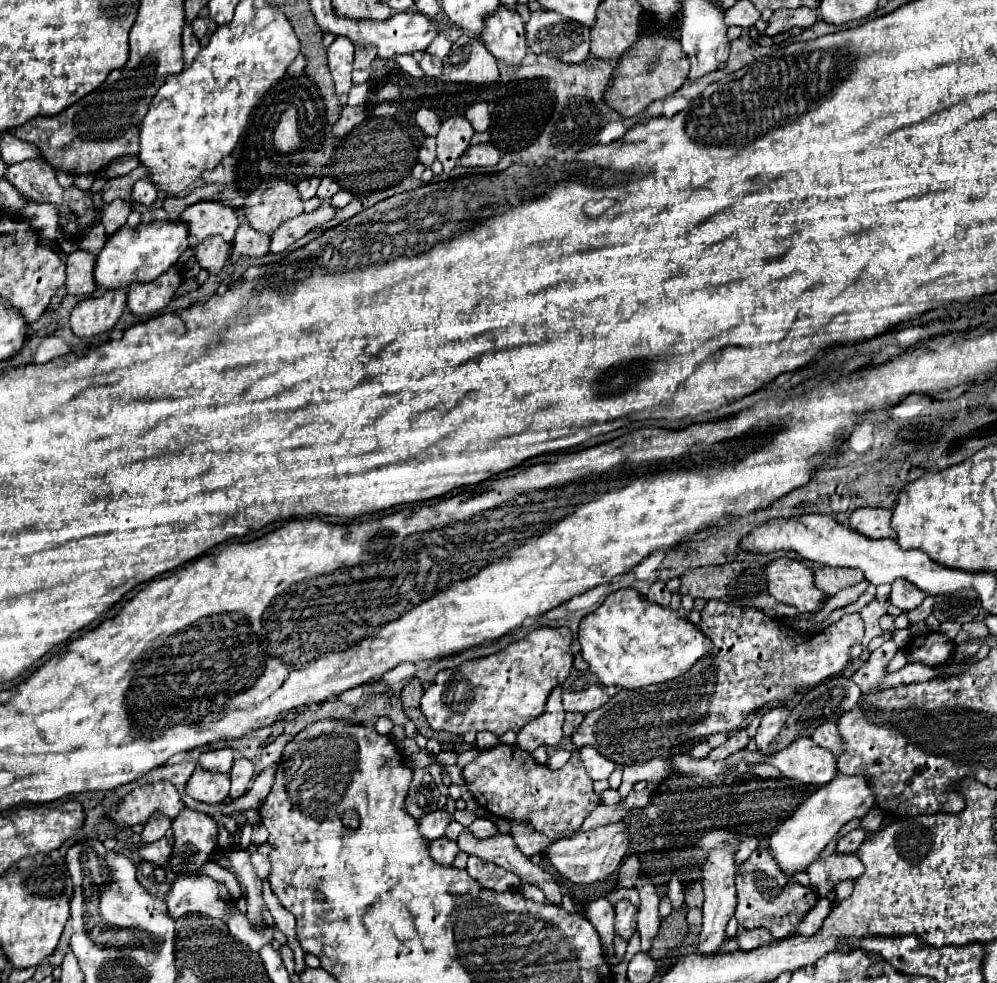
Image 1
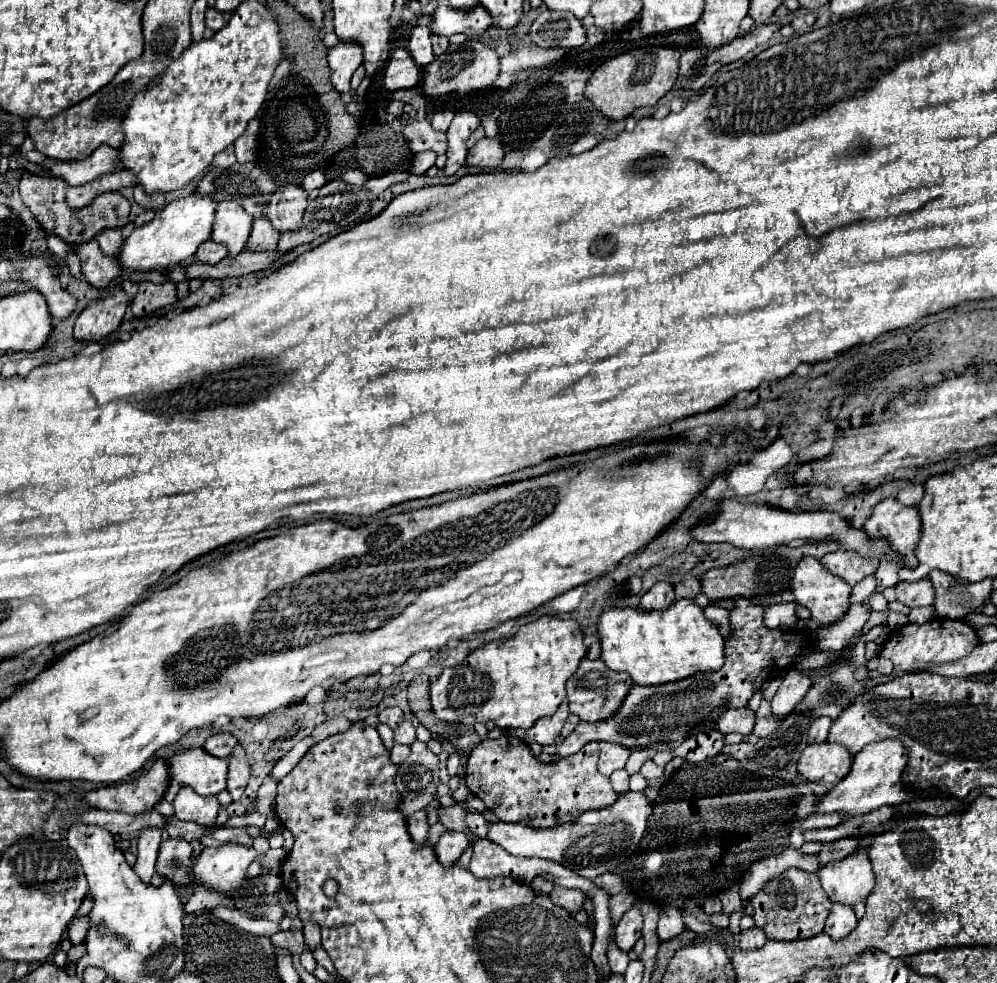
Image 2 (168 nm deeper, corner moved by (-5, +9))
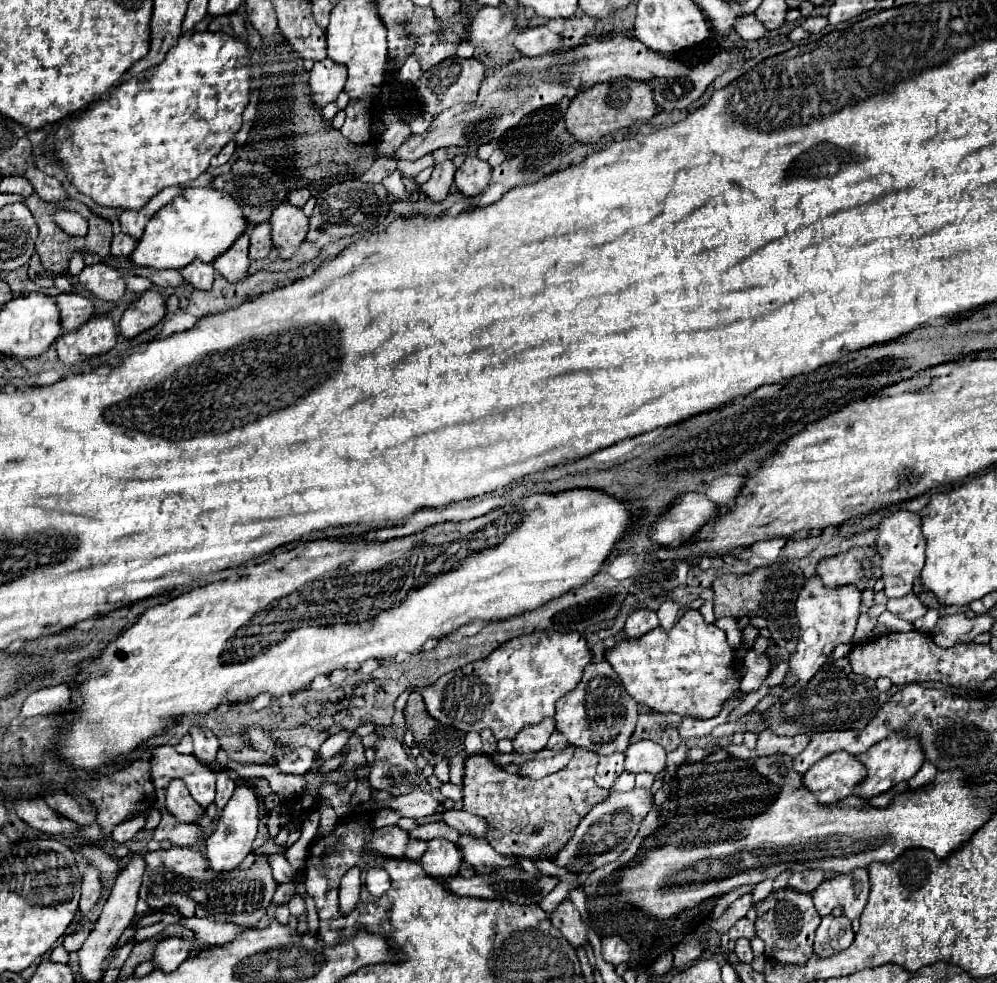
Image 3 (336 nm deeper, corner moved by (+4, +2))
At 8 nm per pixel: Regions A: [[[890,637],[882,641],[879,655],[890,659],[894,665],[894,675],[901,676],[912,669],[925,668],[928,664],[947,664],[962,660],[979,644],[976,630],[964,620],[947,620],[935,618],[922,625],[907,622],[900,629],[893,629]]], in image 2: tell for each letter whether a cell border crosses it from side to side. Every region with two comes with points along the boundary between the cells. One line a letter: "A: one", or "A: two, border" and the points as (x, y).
A: one

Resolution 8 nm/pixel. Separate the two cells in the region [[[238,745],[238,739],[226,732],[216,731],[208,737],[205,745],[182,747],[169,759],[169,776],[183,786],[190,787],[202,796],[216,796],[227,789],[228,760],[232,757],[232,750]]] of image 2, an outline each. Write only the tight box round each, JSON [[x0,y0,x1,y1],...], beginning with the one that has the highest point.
[[203,731,238,760],[168,746,228,796]]

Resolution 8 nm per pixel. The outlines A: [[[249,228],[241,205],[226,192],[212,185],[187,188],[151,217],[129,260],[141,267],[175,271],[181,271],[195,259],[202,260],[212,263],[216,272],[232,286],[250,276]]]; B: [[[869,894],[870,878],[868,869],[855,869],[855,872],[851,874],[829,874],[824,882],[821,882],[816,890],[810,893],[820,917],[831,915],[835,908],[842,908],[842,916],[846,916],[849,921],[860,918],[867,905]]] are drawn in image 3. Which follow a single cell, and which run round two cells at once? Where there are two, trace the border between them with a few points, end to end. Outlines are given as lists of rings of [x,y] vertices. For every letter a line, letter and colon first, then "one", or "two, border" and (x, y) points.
A: two, border (248, 232), (244, 232), (212, 263)
B: one

